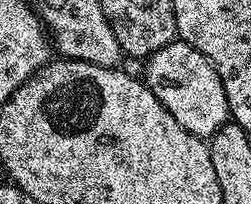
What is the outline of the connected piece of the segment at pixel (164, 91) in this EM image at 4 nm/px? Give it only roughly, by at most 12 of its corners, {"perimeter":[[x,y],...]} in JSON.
{"perimeter":[[174,40],[150,54],[145,85],[208,140],[230,121],[203,52]]}

